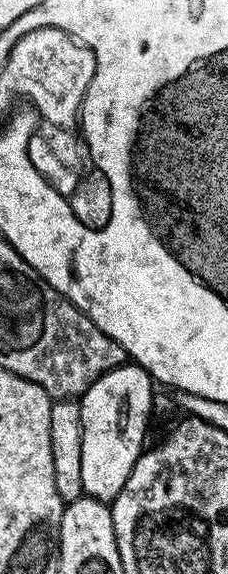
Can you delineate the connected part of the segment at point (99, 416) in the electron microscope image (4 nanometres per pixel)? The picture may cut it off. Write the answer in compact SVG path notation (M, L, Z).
M124 364L105 372L105 376L101 376L101 380L94 382L78 399L81 408L81 488L86 497L110 504L121 488L125 488L125 480L129 480L133 464L137 464L145 449L143 441L147 438L147 421L151 418L151 405L155 402L151 386L153 379L143 367Z

